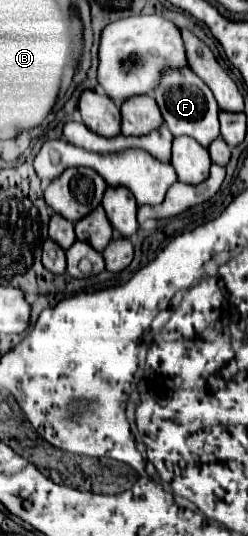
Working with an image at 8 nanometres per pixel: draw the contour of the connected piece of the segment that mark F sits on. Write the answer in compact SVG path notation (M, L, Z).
M182 69L182 71L166 71L162 75L162 85L156 89L154 99L158 107L162 109L164 123L172 131L174 137L188 135L196 139L200 145L208 147L214 139L220 137L220 127L218 127L218 105L206 87L204 81L198 81L194 77L192 69Z

